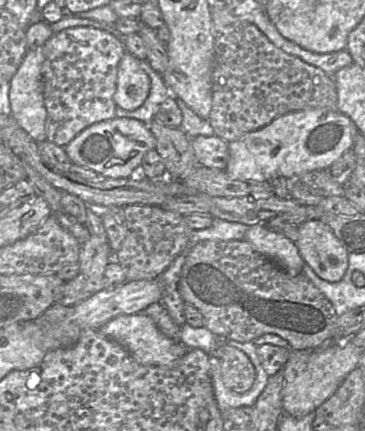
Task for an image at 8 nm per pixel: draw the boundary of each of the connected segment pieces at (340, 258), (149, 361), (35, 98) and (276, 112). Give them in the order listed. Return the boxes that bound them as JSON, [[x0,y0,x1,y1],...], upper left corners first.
[[295,220,348,282],[97,313,188,366],[10,47,47,143],[207,7,338,143]]

